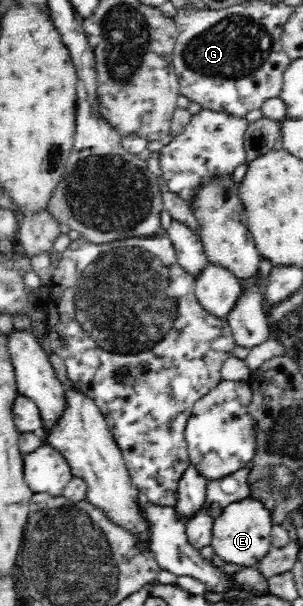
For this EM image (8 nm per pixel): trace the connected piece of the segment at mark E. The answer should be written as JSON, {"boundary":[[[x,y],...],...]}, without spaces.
{"boundary":[[[249,497],[222,508],[221,514],[213,522],[211,545],[216,555],[226,562],[256,567],[258,560],[264,559],[271,548],[273,526],[271,512],[263,505],[263,502]]]}

